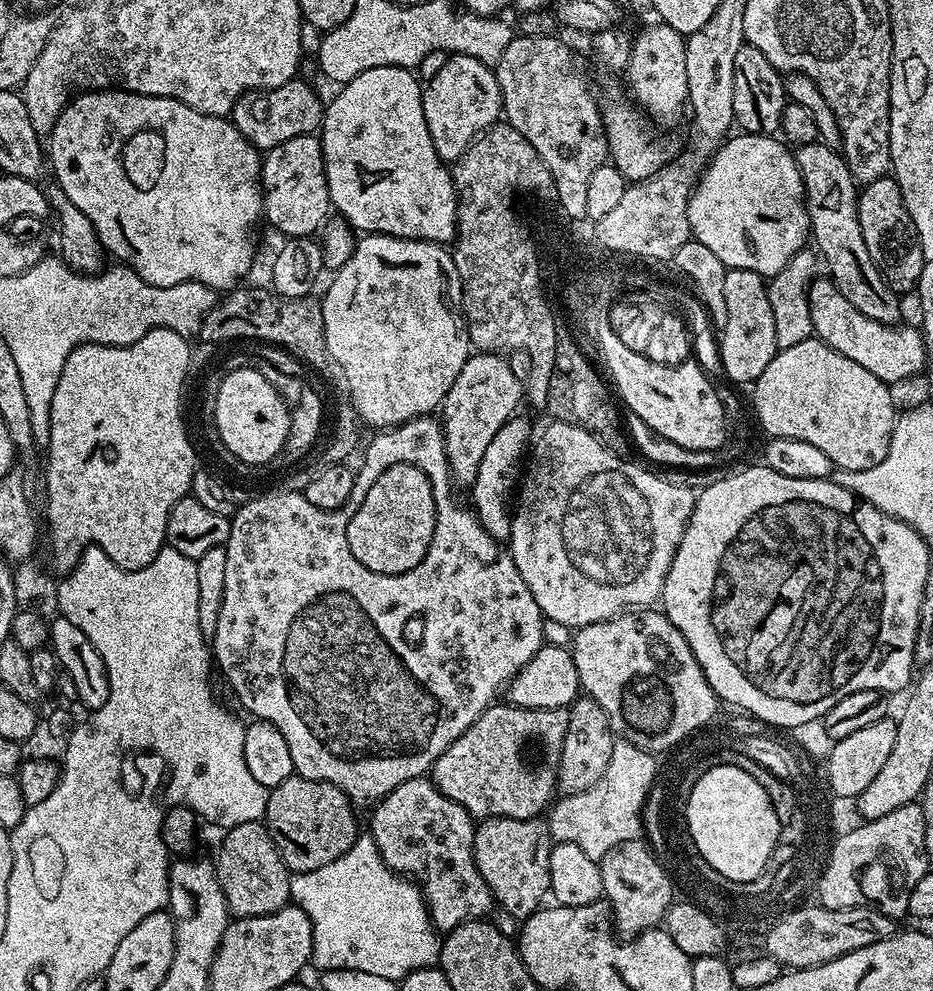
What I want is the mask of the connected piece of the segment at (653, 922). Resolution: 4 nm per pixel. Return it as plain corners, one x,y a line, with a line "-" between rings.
637,839
616,845
598,863
604,887
603,899
612,907
615,931
621,937
631,938
655,929
674,902
674,880
647,843

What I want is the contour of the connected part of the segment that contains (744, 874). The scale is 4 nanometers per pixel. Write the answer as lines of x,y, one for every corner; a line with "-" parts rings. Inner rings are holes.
739,763
734,765
718,765
708,769
700,778
694,781
692,793
688,799
688,835
694,846
710,866
716,865
719,873
735,881
750,882
758,879
771,858
780,840
778,815
774,812
766,790
748,772
747,767

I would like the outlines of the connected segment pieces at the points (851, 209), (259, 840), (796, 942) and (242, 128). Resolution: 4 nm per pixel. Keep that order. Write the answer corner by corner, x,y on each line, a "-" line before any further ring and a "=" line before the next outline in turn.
819,142
799,145
794,155
804,183
804,205
808,207
810,236
823,267
825,264
832,271
832,283
838,286
846,302
850,302
854,310
862,310
866,318
896,324
900,316
901,297
882,278
870,258
870,250
866,250
866,242
862,242
856,201
858,185
850,174
848,163
837,149
=
255,820
254,822
244,822
235,824
234,827
227,829
224,833
224,840
220,844
217,856
214,856
214,863
216,865
216,873
218,874
219,885
223,888
223,896
226,898
227,908
229,915
235,919
242,917
261,917
262,914
273,913
274,910
282,909
287,903
289,903
290,897
290,878
291,873
281,860
281,856
277,852
277,848
274,846
273,839
270,838
267,825
263,821
=
815,907
785,911
776,916
771,927
767,929
768,937
764,940
763,951
773,956
785,969
822,966
834,958
842,958
854,950
862,950
862,946
874,946
874,942
882,942
895,936
898,931
897,921
893,917
873,908
=
297,78
277,88
246,92
236,100
230,113
232,124
257,150
282,146
282,142
290,142
290,138
307,136
319,129
325,105
322,100
320,104
315,90
302,80

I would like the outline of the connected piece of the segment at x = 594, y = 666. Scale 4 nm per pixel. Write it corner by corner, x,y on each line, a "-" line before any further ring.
629,610
609,620
577,628
573,636
576,637
570,643
570,651
581,689
602,708
609,726
619,739
628,740
648,752
652,748
652,690
668,686
666,676
690,676
690,670
696,670
698,666
698,658
694,658
686,638
682,638
682,634
660,610

